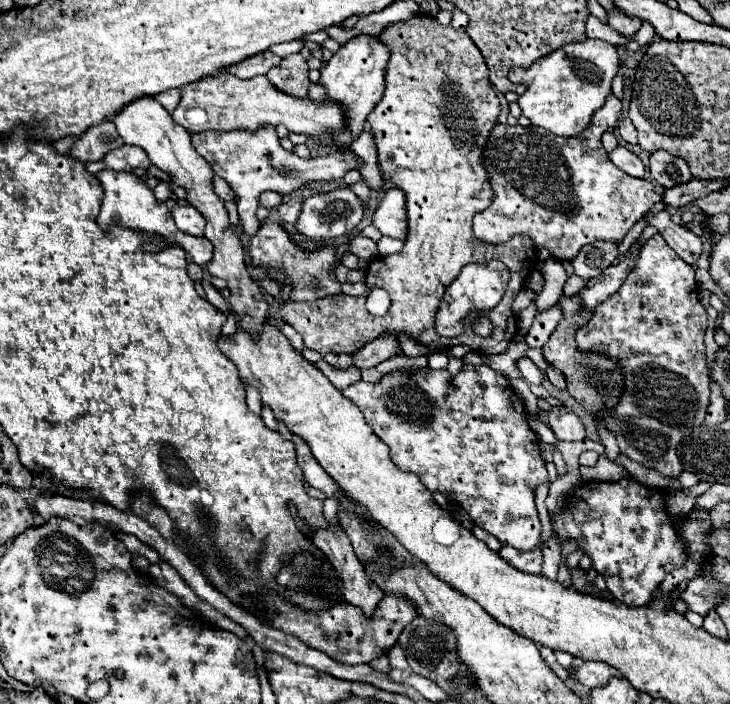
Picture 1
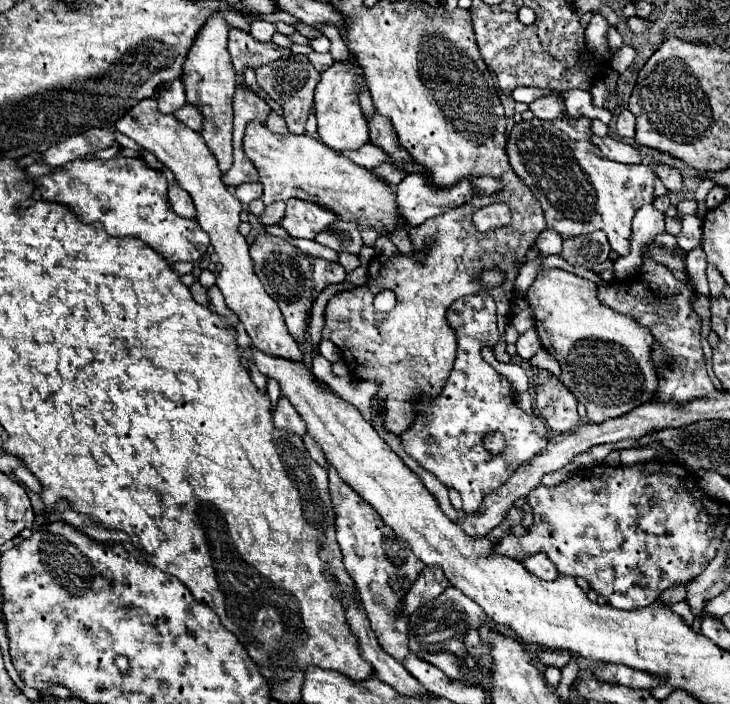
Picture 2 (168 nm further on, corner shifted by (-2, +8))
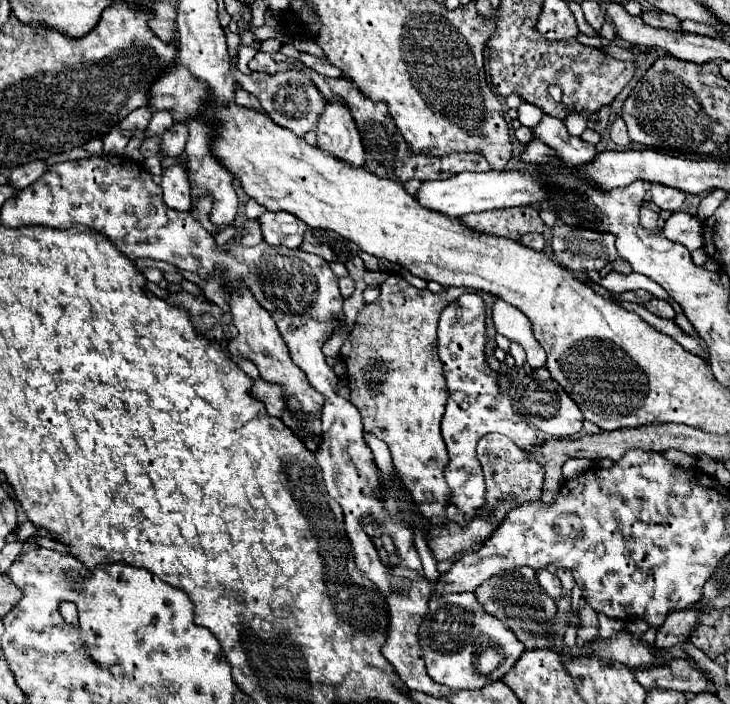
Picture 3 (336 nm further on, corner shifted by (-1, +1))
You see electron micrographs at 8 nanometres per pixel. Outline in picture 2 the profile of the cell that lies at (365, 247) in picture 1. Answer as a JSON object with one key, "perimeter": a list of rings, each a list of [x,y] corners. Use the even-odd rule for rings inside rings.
{"perimeter":[[[344,220],[332,222],[332,226],[316,234],[314,240],[336,252],[348,252],[348,254],[358,254],[360,248],[364,246],[358,226],[354,222],[344,222]]]}

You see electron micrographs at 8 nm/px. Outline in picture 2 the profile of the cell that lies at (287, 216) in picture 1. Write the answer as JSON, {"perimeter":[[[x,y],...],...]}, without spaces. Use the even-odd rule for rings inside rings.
{"perimeter":[[[274,202],[274,204],[268,204],[262,212],[262,226],[270,226],[270,224],[278,224],[282,218],[284,218],[284,210],[286,210],[286,204],[284,202]]]}

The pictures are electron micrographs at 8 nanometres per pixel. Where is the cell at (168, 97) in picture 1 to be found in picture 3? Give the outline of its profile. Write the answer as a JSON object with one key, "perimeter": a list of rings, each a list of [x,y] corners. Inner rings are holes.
{"perimeter":[[[155,111],[153,113],[153,119],[151,119],[151,123],[149,123],[149,127],[151,127],[151,135],[161,135],[161,133],[165,133],[171,125],[173,125],[175,121],[173,121],[173,113],[171,111]]]}

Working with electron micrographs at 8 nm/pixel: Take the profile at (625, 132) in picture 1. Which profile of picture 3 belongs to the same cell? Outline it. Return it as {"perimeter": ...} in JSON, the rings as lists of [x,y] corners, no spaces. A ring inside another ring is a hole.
{"perimeter":[[[621,117],[615,119],[615,123],[611,125],[611,141],[617,143],[617,145],[621,145],[621,147],[629,147],[629,143],[631,143],[631,139],[629,139],[629,135],[627,135],[625,121],[623,121]]]}

